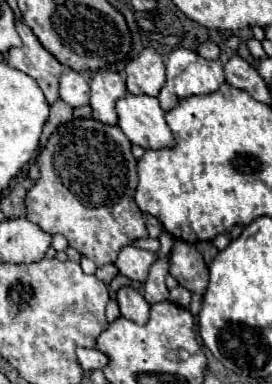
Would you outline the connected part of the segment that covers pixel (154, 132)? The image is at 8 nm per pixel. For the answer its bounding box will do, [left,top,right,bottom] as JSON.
[116,95,174,149]

